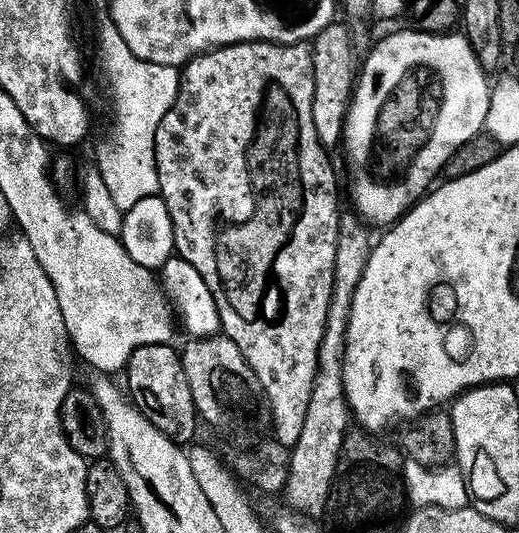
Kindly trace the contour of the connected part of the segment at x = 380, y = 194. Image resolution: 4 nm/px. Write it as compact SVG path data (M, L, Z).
M409 27L403 33L390 33L370 54L366 62L361 62L360 72L356 77L353 94L350 98L350 110L346 112L346 126L342 132L341 144L346 145L346 169L350 172L350 197L354 200L353 212L361 217L363 222L371 226L382 225L389 227L414 204L422 200L424 194L435 184L434 176L446 165L446 160L457 151L461 145L466 145L479 132L483 132L485 116L488 115L491 82L486 82L488 73L478 62L468 39L462 31L449 32L419 32L414 27Z

